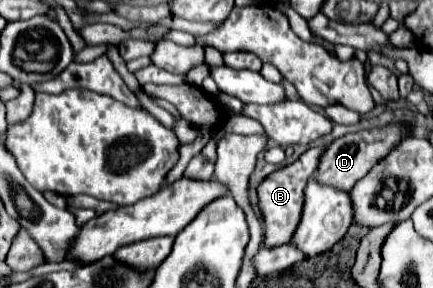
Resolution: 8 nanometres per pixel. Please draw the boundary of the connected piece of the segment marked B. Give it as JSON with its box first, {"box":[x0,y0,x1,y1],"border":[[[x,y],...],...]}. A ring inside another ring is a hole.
{"box":[258,147,324,249],"border":[[[324,147],[308,149],[294,163],[270,173],[260,183],[260,187],[258,187],[258,209],[260,209],[264,225],[266,225],[262,247],[270,247],[272,249],[272,247],[288,243],[288,239],[292,237],[292,231],[296,229],[296,223],[300,221],[300,207],[302,207],[302,201],[304,201],[304,187],[306,187],[308,179],[316,171],[316,163],[318,163],[320,151],[324,151]]]}

